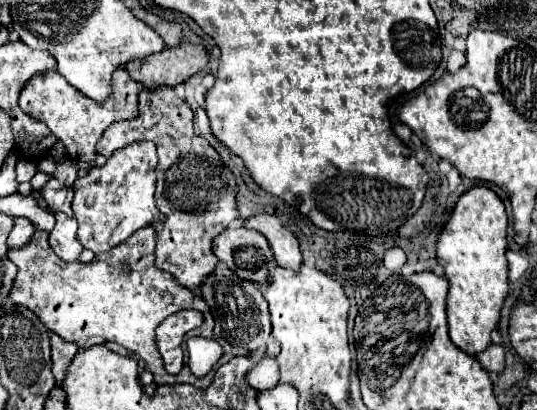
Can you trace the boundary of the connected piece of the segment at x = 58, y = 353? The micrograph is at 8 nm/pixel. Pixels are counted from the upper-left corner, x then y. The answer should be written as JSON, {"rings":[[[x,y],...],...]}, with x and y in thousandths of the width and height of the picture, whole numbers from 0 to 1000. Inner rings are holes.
{"rings":[[[93,815],[93,849],[97,849],[97,910],[104,917],[104,937],[115,937],[119,907],[147,854],[145,841],[115,829],[108,815]]]}

